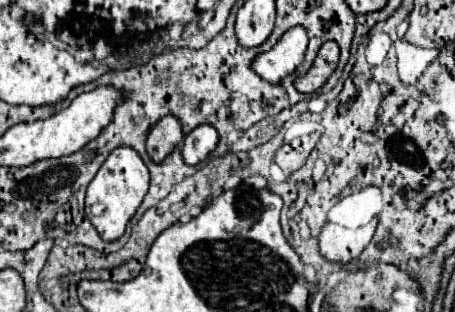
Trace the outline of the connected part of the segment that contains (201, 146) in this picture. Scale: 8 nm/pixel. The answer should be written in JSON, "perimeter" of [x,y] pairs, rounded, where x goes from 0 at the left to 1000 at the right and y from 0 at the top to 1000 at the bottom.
{"perimeter":[[[440,401],[409,433],[400,458],[400,503],[409,529],[444,522],[479,465],[479,420],[466,401]]]}

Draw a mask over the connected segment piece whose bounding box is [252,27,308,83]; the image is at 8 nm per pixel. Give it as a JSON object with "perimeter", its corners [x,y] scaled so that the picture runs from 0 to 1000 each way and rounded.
{"perimeter":[[[642,87],[615,119],[615,131],[589,163],[563,183],[554,221],[589,266],[615,266],[637,240],[673,176],[677,112],[668,87]]]}

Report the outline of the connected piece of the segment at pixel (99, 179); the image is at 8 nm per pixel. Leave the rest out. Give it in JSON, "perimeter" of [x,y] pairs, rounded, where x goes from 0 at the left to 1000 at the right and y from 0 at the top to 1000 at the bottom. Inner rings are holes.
{"perimeter":[[[264,471],[251,478],[237,510],[229,516],[229,529],[220,535],[220,548],[211,554],[211,567],[202,574],[202,587],[193,593],[193,619],[189,619],[189,689],[202,708],[202,721],[211,728],[215,753],[242,779],[255,772],[273,753],[281,708],[290,702],[290,689],[299,683],[299,670],[308,663],[321,612],[325,612],[325,542],[316,529],[316,516],[308,510],[308,497],[286,478],[286,471]],[[202,657],[229,657],[229,676],[220,689],[207,689],[198,670]]]}

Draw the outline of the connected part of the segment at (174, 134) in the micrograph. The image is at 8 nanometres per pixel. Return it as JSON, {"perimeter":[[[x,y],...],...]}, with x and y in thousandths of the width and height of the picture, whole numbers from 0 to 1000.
{"perimeter":[[[369,369],[360,381],[352,381],[325,426],[325,452],[321,452],[321,484],[330,497],[330,510],[338,522],[356,522],[396,458],[400,458],[400,413],[396,413],[396,388],[387,388],[387,375]]]}

